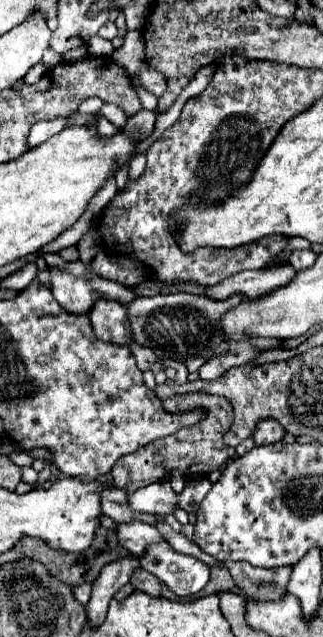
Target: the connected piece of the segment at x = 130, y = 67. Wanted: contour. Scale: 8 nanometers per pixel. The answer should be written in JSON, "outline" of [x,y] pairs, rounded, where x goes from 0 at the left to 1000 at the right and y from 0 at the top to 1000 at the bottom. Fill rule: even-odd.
{"outline":[[[427,47],[393,50],[390,58],[384,58],[384,71],[365,80],[353,80],[347,89],[396,115],[421,118],[433,102],[452,96],[449,66],[440,53]]]}

